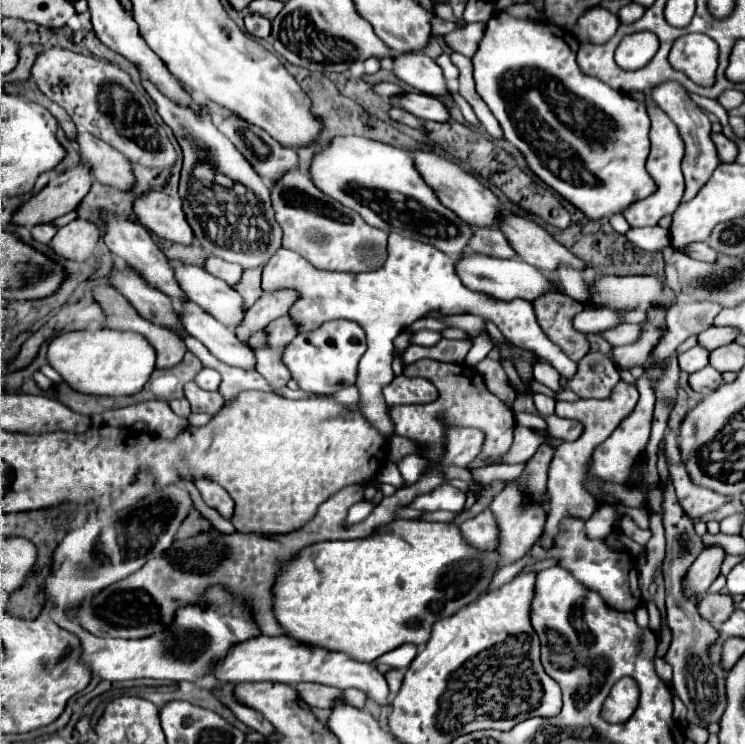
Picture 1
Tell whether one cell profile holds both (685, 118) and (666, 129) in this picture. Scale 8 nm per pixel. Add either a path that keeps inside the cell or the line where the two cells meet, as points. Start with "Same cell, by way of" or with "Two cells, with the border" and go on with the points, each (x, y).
Two cells, with the border (657, 105), (677, 124), (681, 137), (685, 142), (685, 152), (682, 160), (685, 192), (683, 193), (681, 204)

